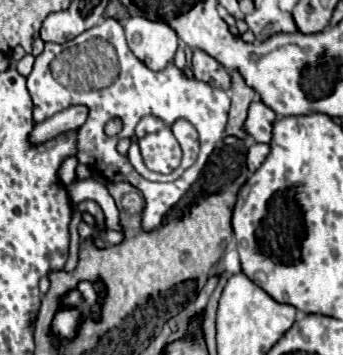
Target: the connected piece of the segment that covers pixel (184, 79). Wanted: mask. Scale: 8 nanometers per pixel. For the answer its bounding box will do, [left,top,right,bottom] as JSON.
[27,18,229,230]

